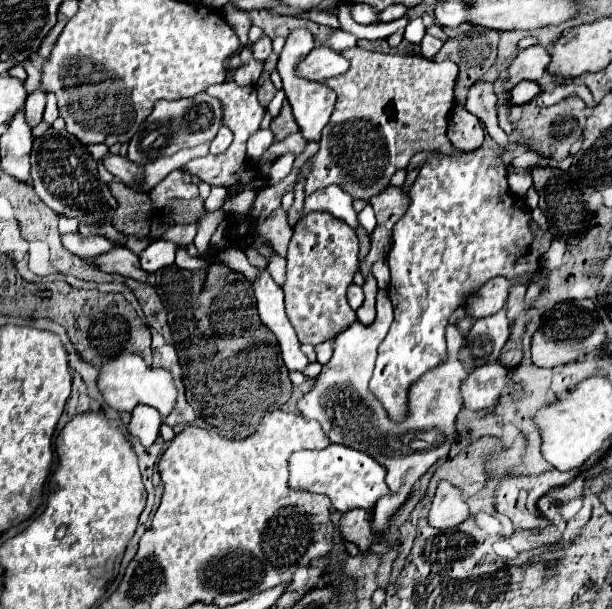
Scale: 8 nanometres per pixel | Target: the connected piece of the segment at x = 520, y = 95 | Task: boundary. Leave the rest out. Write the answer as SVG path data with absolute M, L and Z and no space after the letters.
M521 82L517 88L513 88L511 94L511 104L527 104L531 102L535 96L539 96L543 90L539 88L537 82Z

